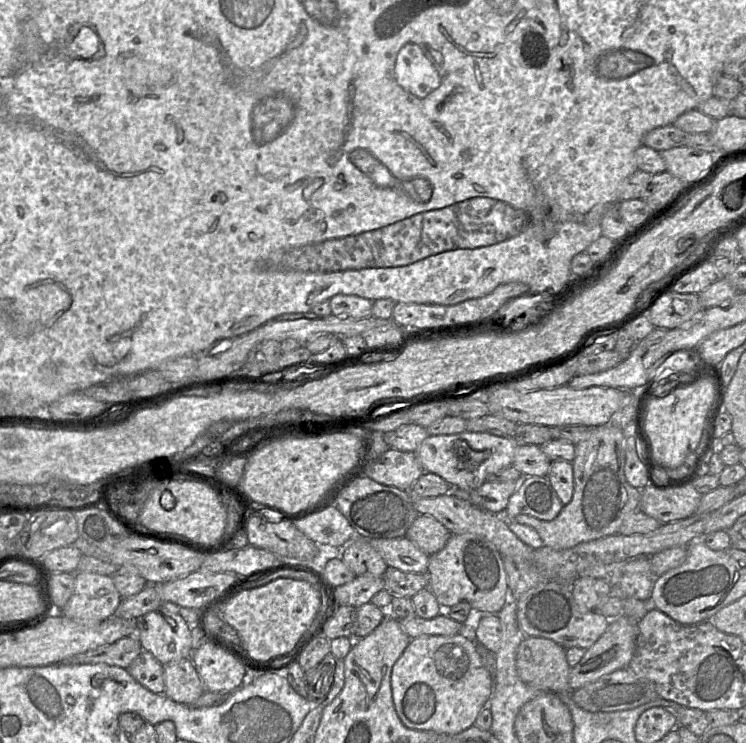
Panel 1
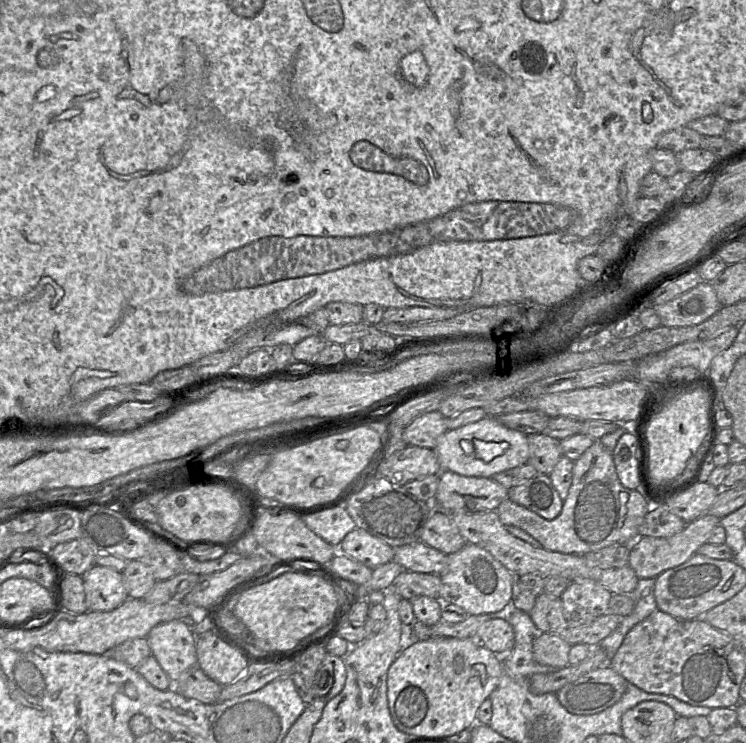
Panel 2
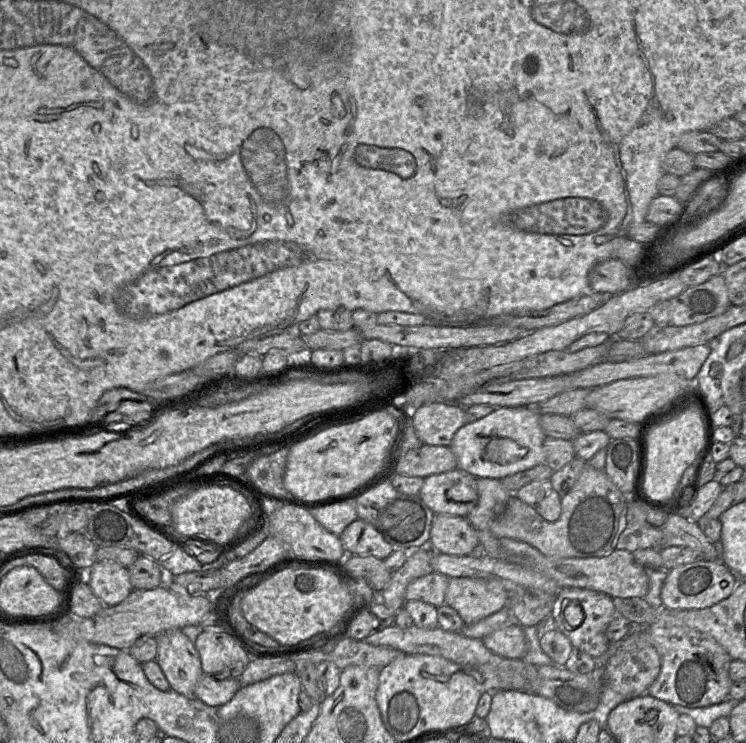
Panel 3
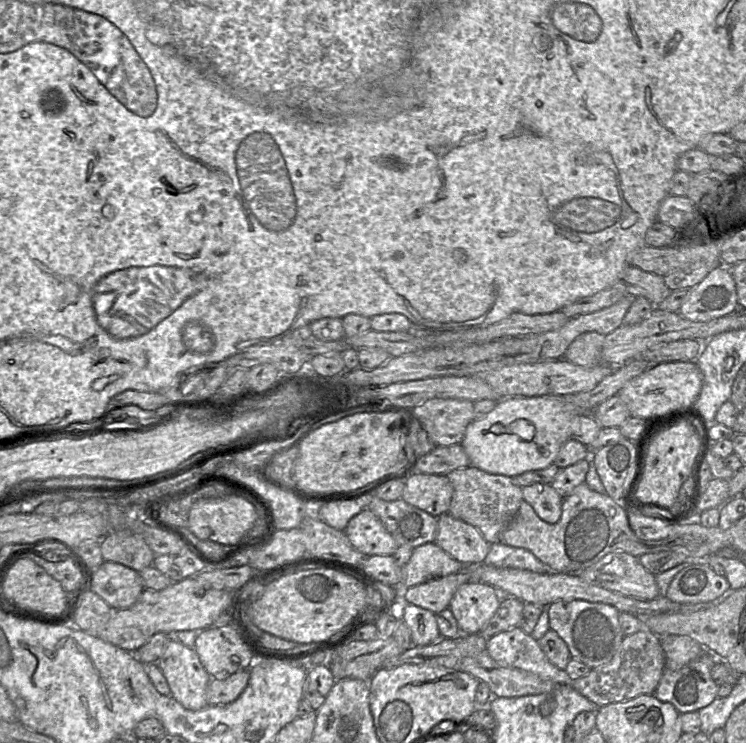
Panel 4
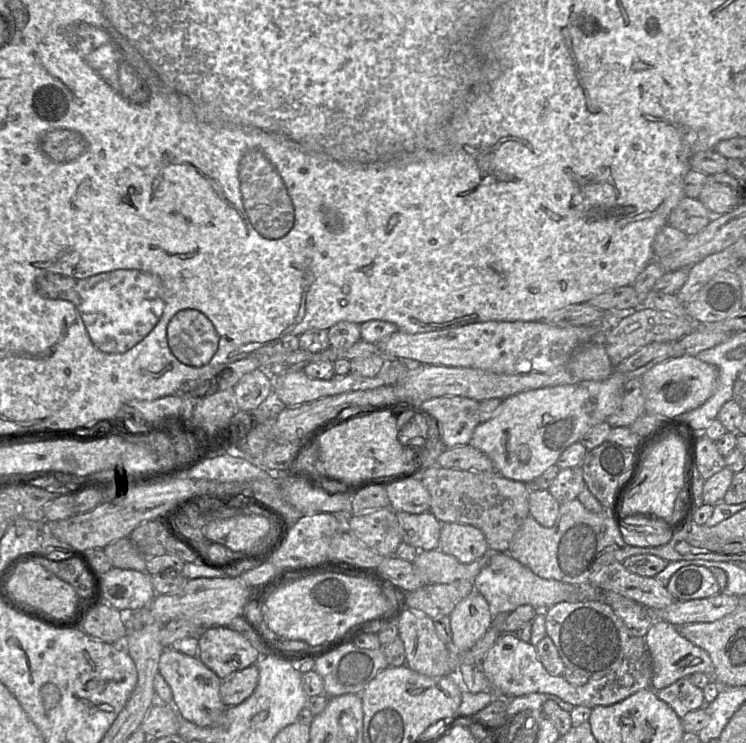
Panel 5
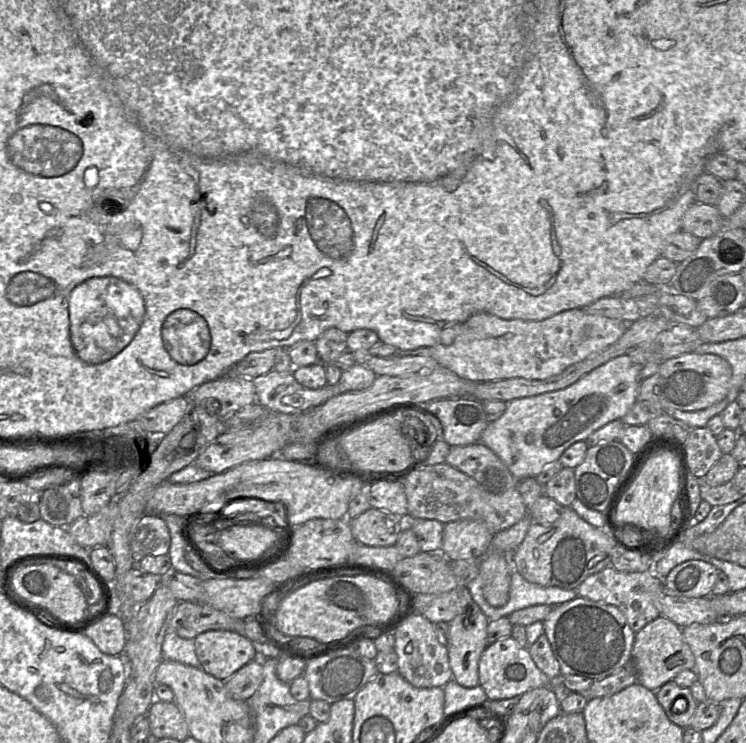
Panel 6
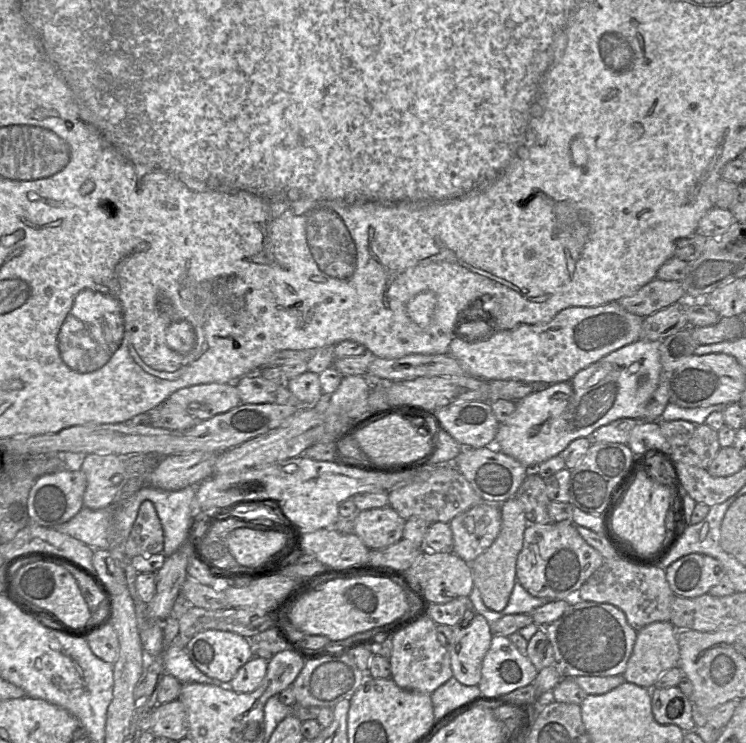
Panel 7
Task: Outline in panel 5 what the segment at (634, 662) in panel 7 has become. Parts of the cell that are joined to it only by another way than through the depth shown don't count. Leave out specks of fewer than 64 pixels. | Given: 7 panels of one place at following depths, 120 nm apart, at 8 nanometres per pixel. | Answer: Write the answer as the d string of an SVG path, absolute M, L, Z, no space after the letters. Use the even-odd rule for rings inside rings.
M655 620L649 627L644 639L652 659L650 688L654 691L666 688L677 680L698 672L704 673L714 680L714 666L706 651L688 641L671 623Z

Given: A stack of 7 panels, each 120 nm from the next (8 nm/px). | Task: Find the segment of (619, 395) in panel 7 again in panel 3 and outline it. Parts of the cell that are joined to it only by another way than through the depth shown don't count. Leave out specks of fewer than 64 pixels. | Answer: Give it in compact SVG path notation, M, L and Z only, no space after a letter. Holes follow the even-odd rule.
M497 407L487 416L468 422L455 433L450 448L457 468L476 478L501 480L544 464L546 435L539 424L540 414L529 407Z

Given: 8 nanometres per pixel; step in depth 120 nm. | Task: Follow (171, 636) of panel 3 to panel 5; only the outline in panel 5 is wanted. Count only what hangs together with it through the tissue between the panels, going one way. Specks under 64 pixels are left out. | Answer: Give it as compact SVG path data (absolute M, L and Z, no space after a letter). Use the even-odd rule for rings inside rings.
M166 648L160 657L159 673L172 691L173 706L186 720L200 727L214 727L222 723L222 714L227 708L220 697L222 680L198 657L191 657L172 648Z

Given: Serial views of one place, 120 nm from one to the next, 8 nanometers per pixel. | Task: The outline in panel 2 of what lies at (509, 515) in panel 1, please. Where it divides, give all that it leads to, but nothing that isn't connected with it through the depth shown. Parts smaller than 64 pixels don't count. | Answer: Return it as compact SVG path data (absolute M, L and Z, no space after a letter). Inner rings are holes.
M538 475L512 487L508 498L546 520L555 519L563 507L563 500L547 475Z

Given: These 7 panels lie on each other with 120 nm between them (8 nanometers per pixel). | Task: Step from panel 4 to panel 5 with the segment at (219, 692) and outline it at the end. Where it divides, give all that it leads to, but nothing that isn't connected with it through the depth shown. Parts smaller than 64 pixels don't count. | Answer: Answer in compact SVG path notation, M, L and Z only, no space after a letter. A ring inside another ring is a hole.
M256 665L234 672L226 679L222 679L220 697L226 707L236 706L246 700L254 692L259 678Z

